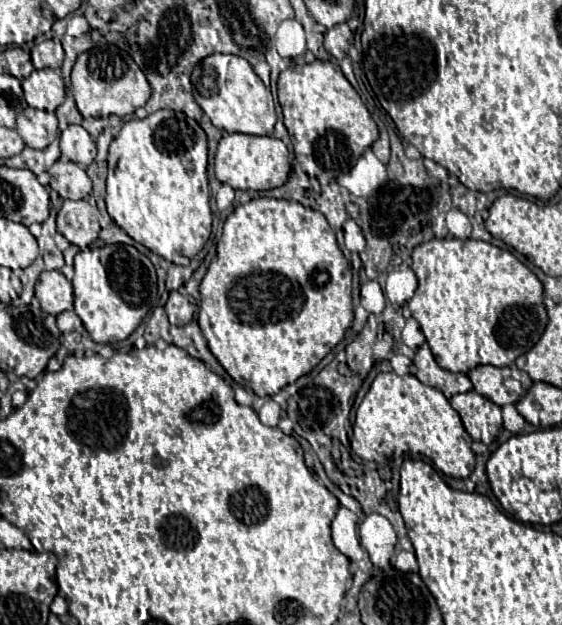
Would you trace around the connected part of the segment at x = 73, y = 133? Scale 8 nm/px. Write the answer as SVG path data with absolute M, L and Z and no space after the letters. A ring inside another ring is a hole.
M69 125L61 133L61 153L73 163L89 165L95 159L97 149L95 149L95 141L81 125Z

